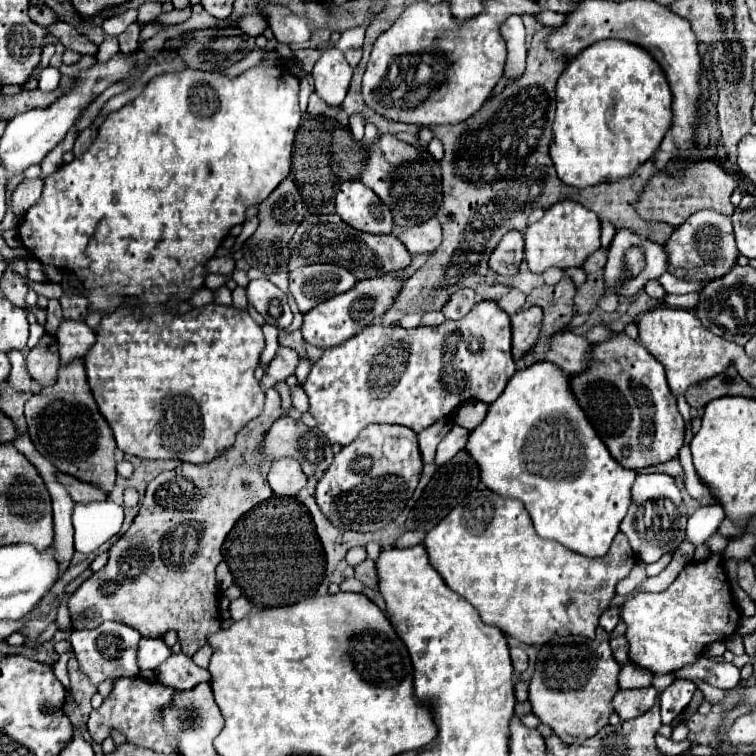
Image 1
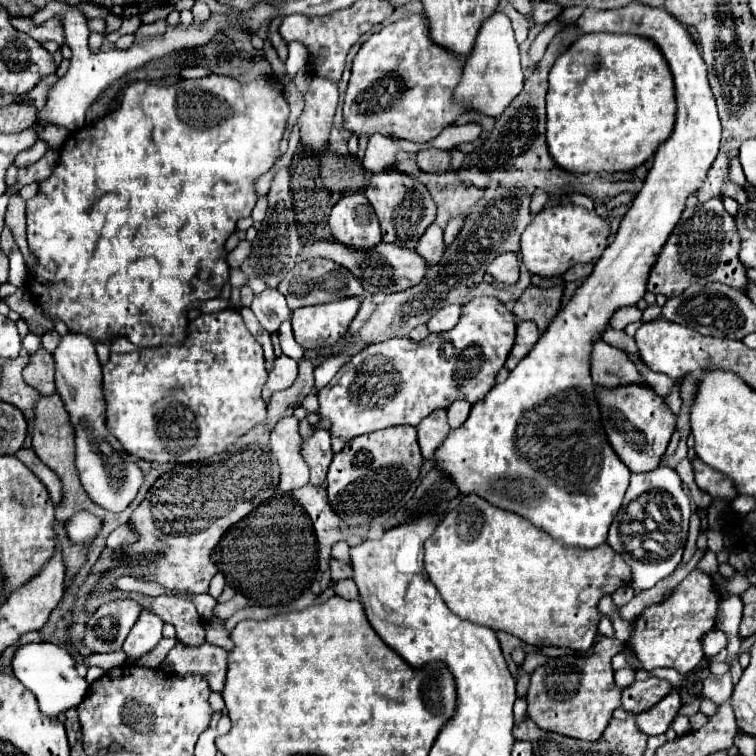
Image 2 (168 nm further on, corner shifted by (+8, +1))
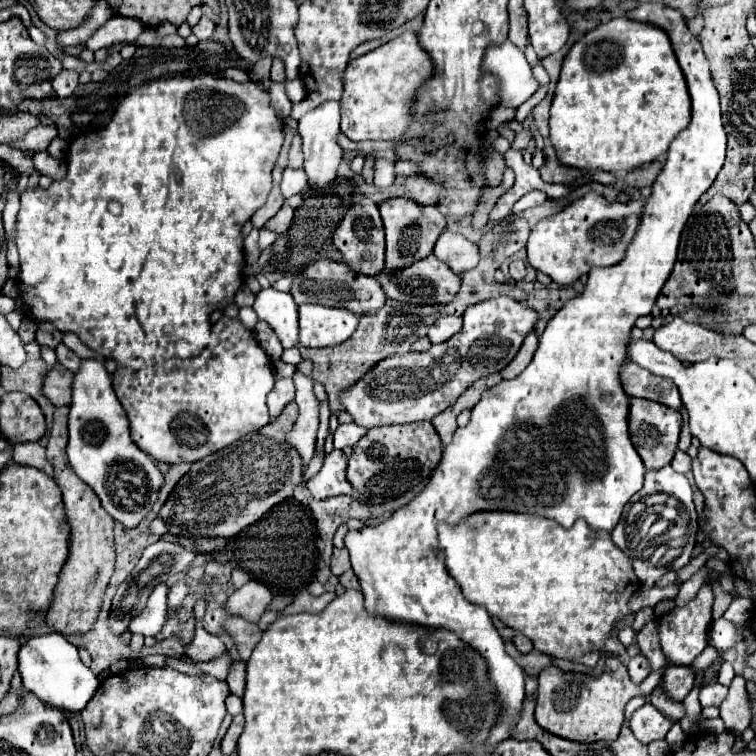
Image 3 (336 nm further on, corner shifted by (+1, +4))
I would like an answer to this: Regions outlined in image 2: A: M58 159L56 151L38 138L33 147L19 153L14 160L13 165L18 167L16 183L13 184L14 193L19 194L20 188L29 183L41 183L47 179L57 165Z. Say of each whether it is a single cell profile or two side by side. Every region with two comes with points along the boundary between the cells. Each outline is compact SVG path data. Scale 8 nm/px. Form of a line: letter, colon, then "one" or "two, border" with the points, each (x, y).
A: two, border (48, 147), (39, 159), (18, 168)

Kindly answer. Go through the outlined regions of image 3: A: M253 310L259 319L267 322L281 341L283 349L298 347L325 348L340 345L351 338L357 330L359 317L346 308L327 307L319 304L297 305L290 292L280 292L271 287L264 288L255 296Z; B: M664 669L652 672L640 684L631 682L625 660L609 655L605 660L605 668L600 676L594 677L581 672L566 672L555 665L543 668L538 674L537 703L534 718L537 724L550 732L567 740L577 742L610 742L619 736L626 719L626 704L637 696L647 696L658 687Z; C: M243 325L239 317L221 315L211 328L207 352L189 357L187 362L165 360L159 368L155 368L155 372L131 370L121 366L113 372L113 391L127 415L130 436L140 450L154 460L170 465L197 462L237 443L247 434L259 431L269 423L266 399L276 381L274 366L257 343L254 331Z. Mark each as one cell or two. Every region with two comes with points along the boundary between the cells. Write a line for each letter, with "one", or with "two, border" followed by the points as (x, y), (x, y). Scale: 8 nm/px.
A: two, border (298, 305), (298, 325), (299, 344)
B: one
C: one

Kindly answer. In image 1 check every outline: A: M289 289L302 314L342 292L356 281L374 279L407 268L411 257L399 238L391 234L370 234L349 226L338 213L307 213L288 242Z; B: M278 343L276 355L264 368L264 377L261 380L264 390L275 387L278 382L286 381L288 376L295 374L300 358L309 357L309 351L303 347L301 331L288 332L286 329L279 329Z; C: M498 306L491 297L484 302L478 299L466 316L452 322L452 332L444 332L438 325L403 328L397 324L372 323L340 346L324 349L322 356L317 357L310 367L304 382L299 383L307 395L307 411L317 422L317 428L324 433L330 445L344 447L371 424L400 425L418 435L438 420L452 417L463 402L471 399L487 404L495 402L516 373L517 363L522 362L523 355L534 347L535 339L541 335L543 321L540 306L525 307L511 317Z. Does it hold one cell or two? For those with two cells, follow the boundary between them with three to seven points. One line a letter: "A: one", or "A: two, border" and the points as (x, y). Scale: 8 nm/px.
A: two, border (288, 271), (310, 263), (327, 262), (345, 267), (357, 280)
B: two, border (279, 346), (291, 346), (301, 356)
C: two, border (510, 317), (510, 350), (512, 357), (517, 362)

